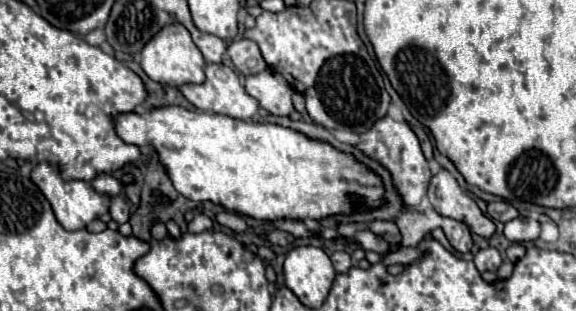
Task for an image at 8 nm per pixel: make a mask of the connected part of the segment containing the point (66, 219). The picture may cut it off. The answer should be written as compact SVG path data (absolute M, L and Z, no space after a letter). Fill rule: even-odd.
M36 164L32 168L32 182L42 190L42 194L48 198L48 202L52 204L52 210L56 214L56 220L66 228L66 230L80 230L86 224L90 224L94 218L102 216L104 212L108 212L108 204L110 200L100 196L98 192L92 190L90 182L84 180L72 180L72 182L64 182L58 172L50 166L50 164Z

